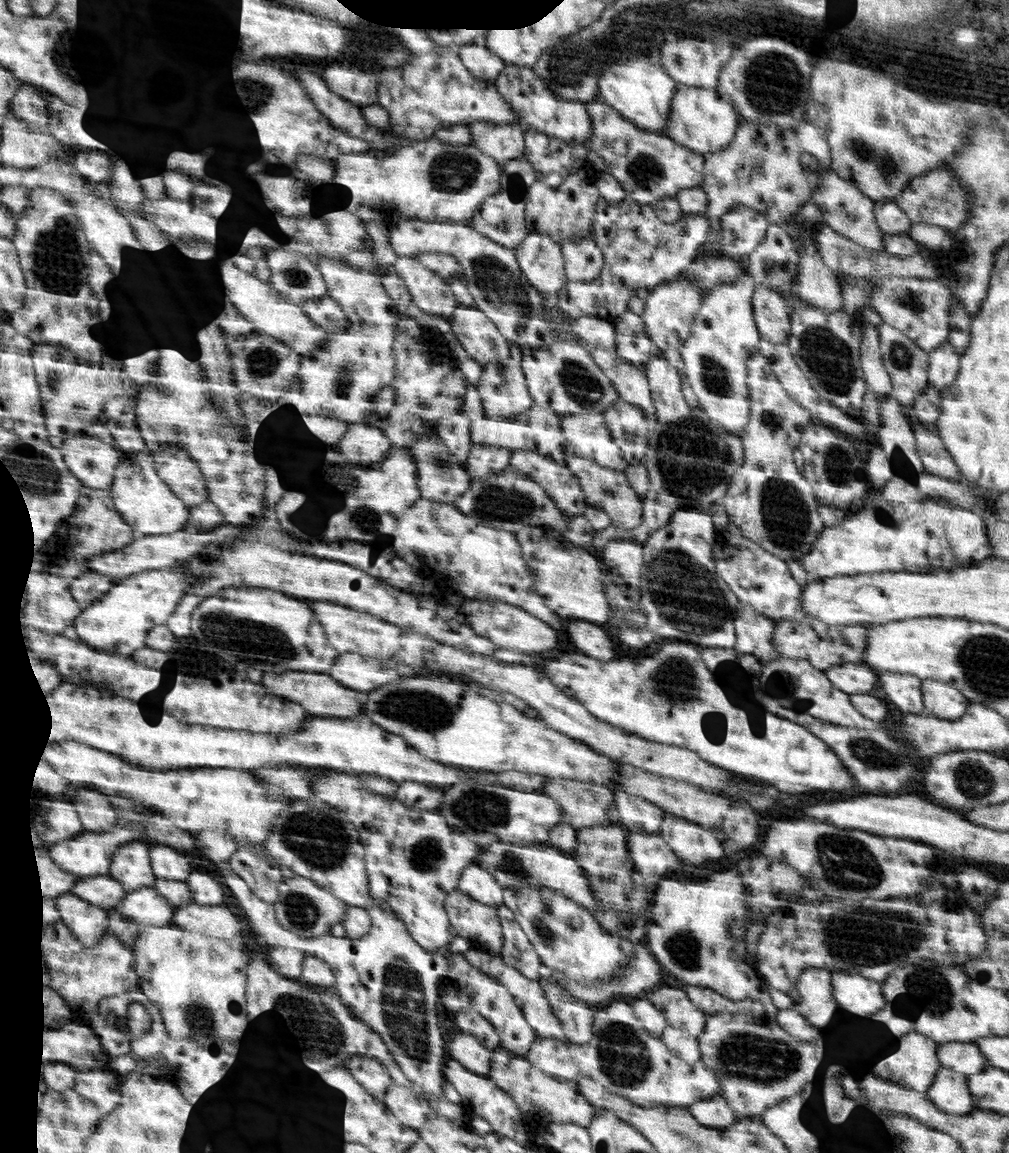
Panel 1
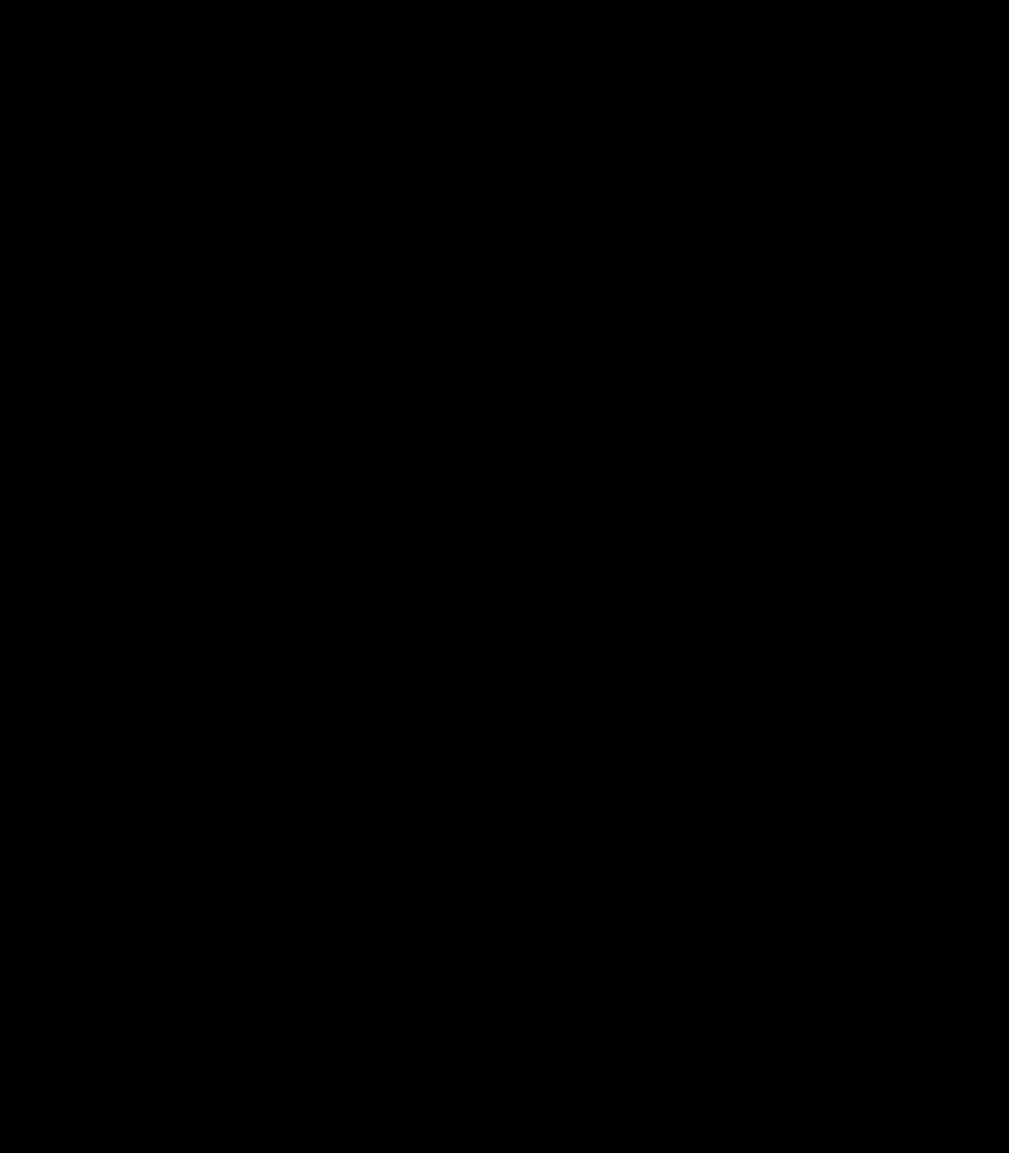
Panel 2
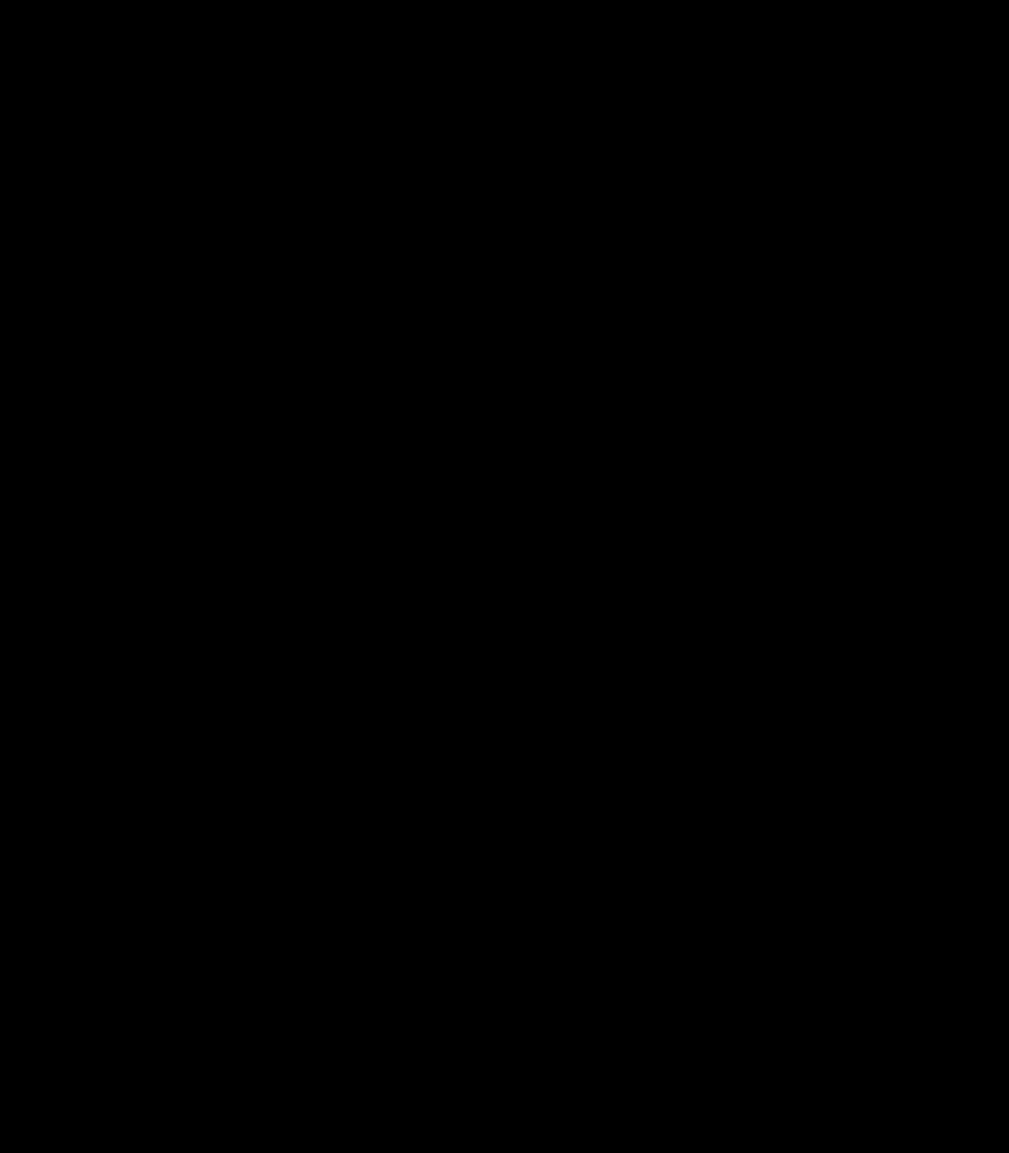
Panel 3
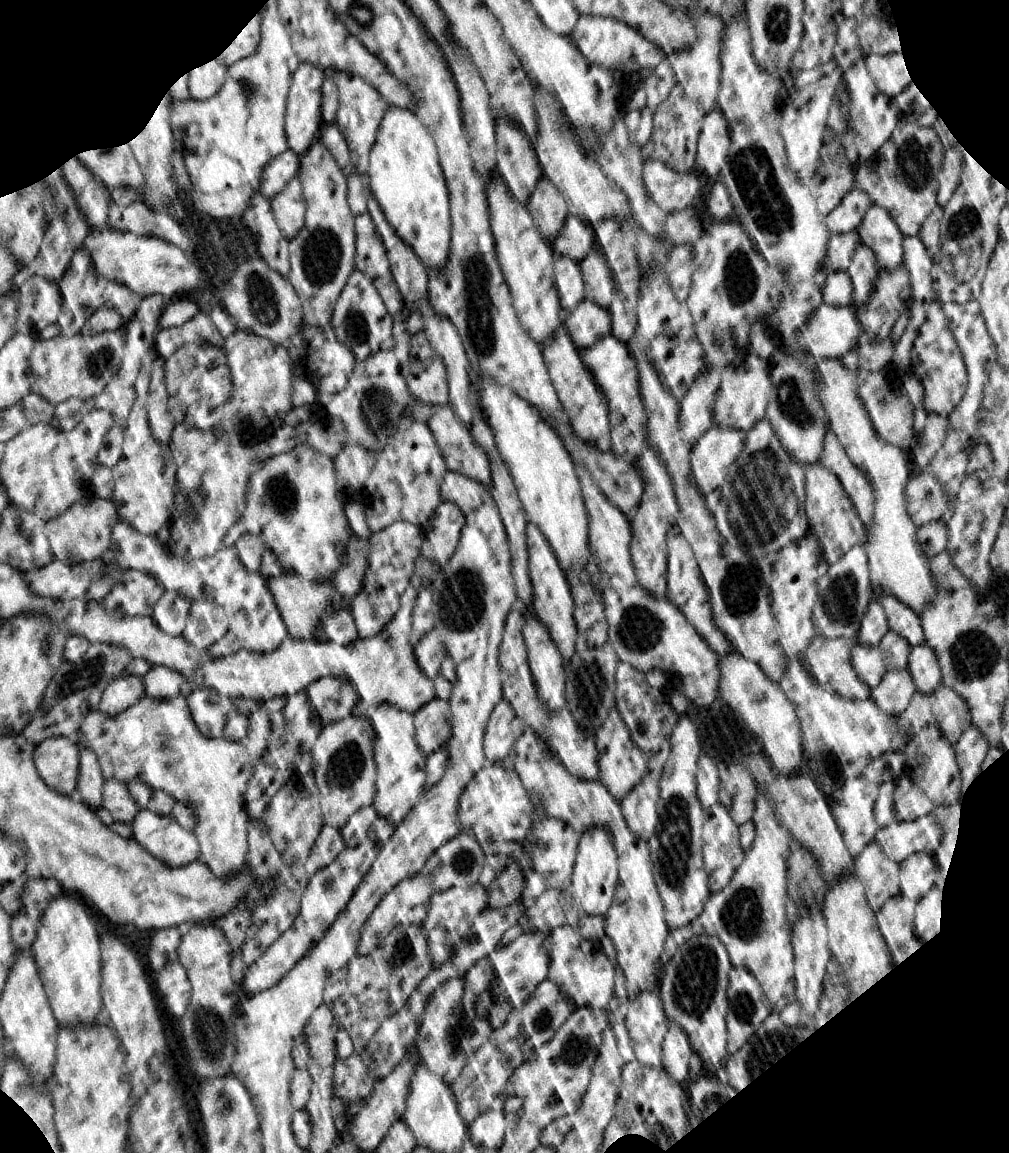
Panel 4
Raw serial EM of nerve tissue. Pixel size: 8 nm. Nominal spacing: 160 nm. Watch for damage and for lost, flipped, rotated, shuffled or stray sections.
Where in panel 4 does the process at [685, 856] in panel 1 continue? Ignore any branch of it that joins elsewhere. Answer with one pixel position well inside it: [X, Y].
[546, 206]

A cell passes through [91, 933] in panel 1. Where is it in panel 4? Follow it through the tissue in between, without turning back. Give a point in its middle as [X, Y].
[969, 746]

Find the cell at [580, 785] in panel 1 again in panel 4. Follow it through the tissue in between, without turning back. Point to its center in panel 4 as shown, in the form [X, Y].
[587, 322]

